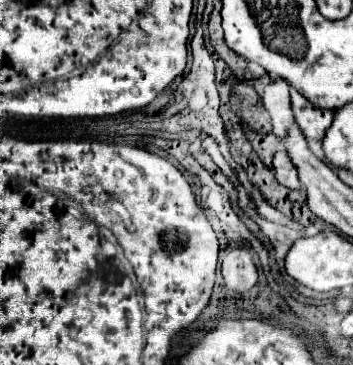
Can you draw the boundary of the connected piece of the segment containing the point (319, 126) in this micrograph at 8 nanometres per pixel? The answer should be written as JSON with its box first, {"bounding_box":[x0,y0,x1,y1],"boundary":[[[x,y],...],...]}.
{"bounding_box":[290,88,334,140],"boundary":[[[290,88],[290,96],[292,96],[292,110],[296,116],[296,122],[300,124],[304,136],[322,140],[326,128],[332,124],[334,112],[318,110],[316,106],[310,106],[310,102],[306,98],[302,98],[302,94],[298,94],[298,90],[294,90],[294,88]]]}

